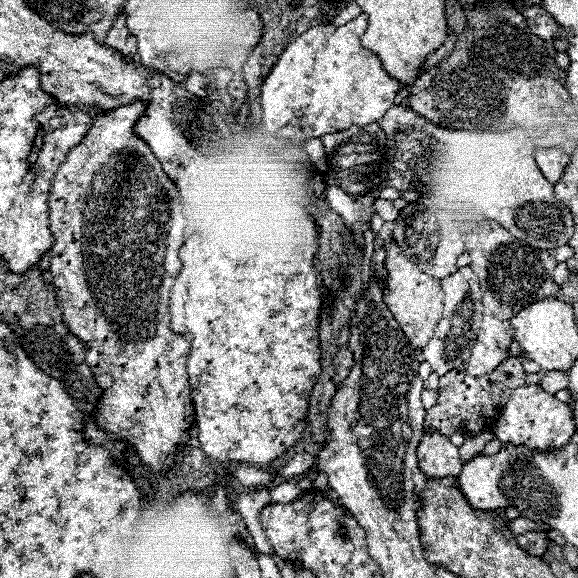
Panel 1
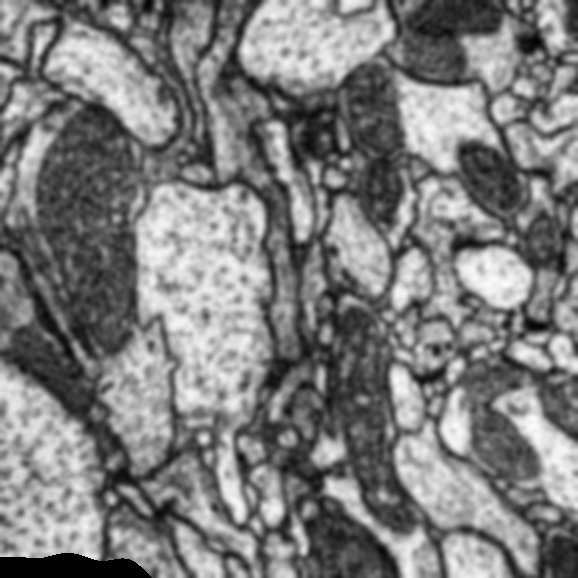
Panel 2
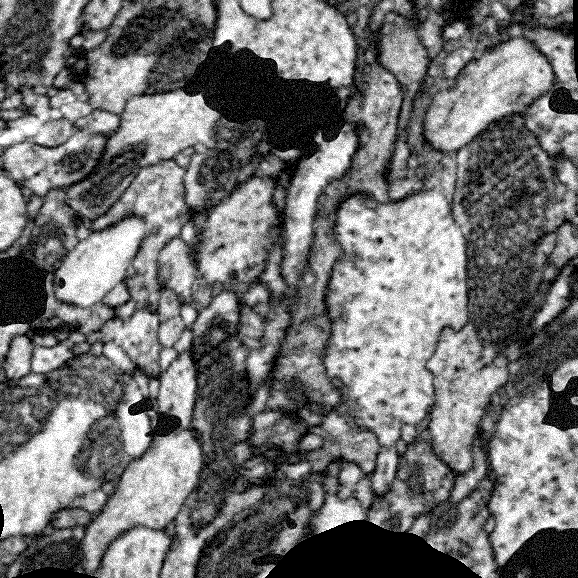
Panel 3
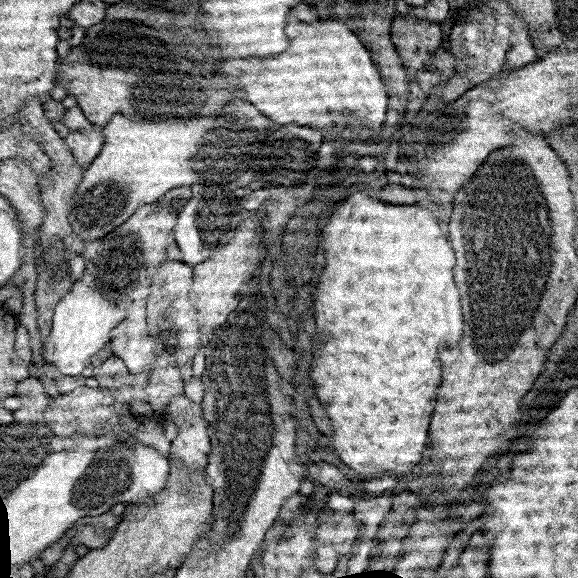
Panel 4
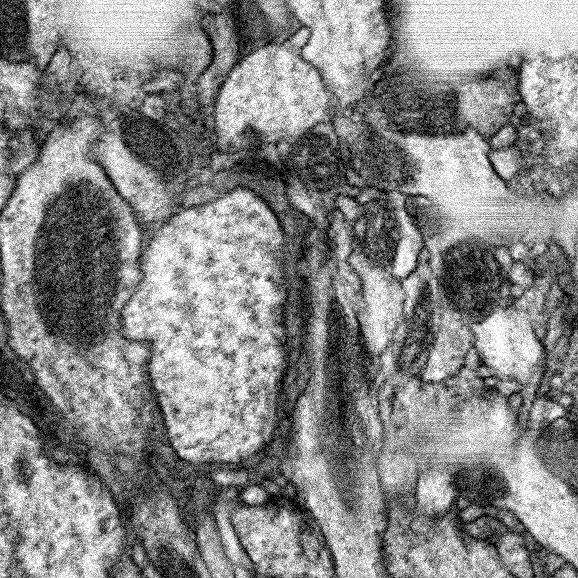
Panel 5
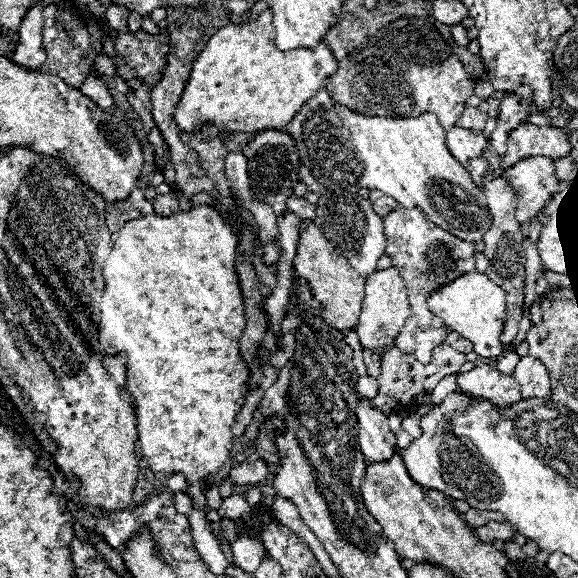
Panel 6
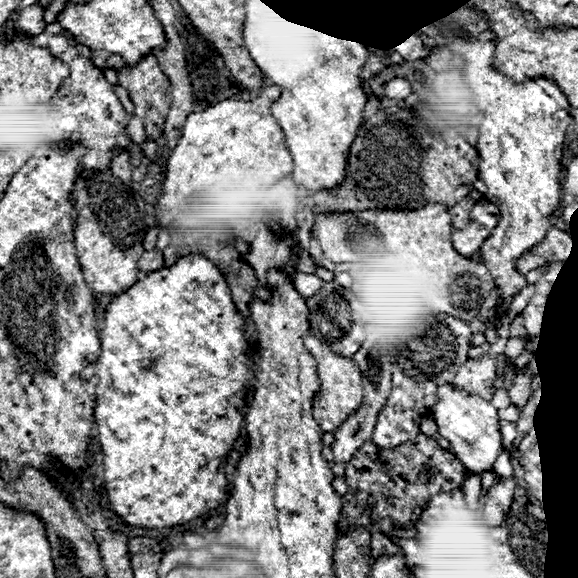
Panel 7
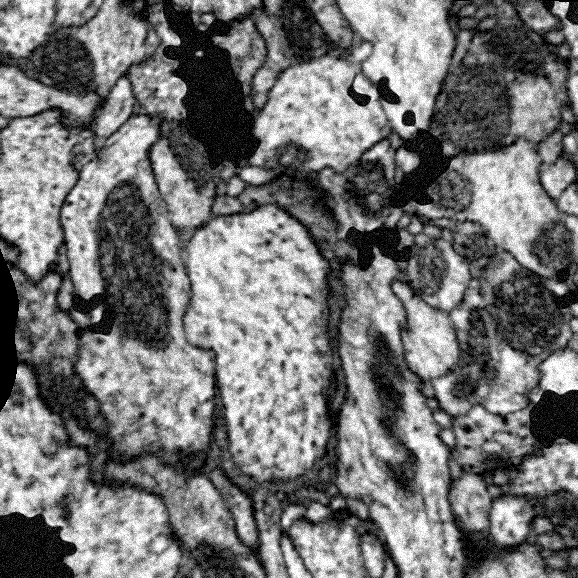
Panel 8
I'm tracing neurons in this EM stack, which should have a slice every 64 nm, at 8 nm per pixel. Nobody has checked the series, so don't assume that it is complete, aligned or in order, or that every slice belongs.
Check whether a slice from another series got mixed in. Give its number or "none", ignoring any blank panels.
none

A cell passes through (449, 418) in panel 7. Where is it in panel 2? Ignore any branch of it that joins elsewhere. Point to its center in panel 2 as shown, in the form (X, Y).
(497, 275)

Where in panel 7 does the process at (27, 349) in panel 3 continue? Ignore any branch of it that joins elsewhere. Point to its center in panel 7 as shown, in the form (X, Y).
(499, 496)

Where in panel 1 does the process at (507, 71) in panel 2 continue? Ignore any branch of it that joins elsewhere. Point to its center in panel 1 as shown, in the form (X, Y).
(498, 76)

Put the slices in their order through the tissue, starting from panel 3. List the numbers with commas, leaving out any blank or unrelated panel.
3, 2, 6, 4, 1, 5, 8, 7

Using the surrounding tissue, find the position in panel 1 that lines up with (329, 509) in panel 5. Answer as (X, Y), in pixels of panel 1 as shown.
(362, 494)

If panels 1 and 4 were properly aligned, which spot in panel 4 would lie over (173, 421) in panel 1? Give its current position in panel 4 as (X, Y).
(452, 429)

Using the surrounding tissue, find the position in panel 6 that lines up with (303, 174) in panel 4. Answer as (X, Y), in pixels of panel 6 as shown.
(259, 184)

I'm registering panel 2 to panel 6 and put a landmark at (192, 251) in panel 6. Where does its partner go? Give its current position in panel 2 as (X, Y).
(228, 223)

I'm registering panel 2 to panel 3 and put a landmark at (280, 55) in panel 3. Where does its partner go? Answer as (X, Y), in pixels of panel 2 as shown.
(330, 47)

